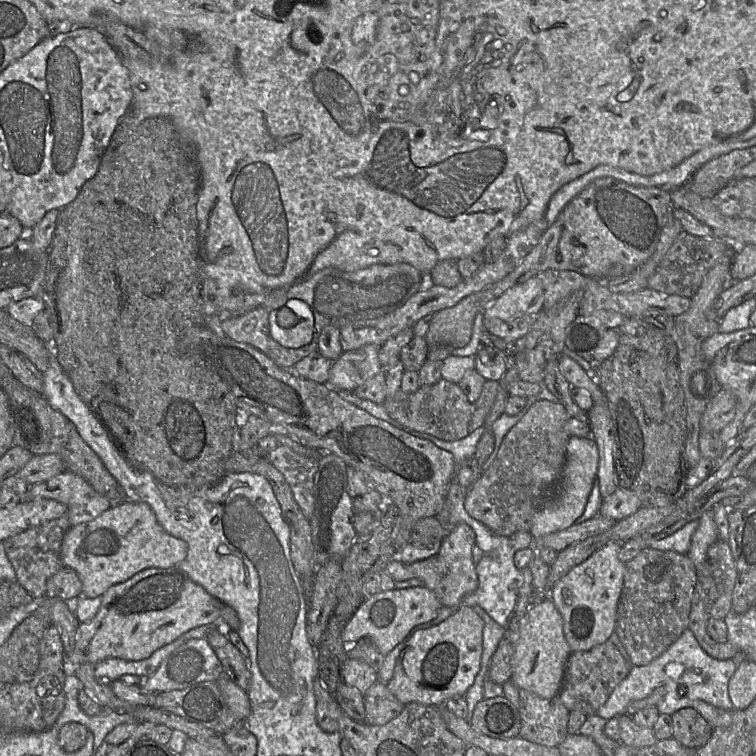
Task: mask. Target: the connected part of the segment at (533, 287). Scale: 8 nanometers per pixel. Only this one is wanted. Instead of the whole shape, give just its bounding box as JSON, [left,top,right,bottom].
[483,276,544,319]

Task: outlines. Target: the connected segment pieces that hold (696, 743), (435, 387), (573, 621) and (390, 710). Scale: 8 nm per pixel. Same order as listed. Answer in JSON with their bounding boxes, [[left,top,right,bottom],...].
[[671,708,713,749],[382,378,499,441],[549,542,625,652],[363,682,405,725]]

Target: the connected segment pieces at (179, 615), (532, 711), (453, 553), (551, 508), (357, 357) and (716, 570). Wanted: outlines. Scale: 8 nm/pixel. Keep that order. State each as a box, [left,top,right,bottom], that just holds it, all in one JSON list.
[[63,566,225,675],[503,680,570,747],[385,523,478,608],[529,436,598,541],[327,344,380,392],[688,541,739,660]]

